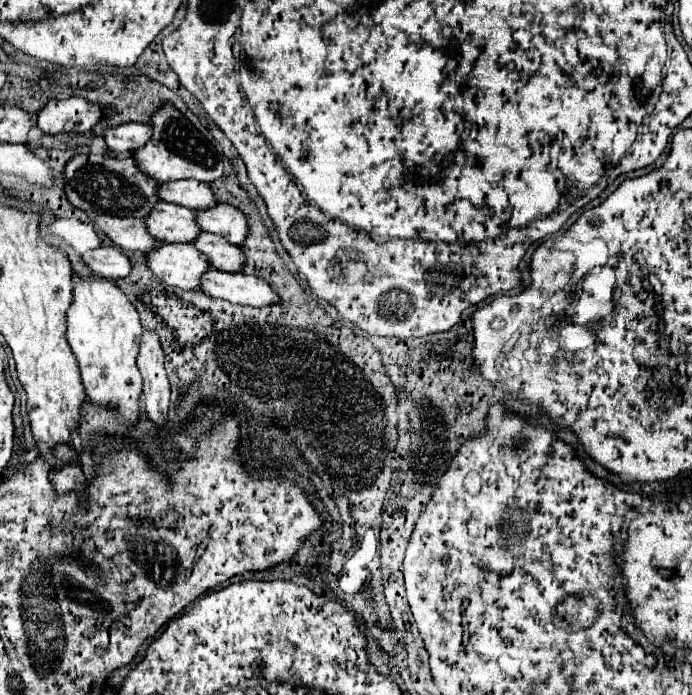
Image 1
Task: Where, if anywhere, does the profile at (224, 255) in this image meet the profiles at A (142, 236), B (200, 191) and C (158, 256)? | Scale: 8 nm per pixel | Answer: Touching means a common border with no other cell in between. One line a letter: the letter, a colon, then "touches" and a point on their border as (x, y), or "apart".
A: apart
B: apart
C: touches (203, 254)

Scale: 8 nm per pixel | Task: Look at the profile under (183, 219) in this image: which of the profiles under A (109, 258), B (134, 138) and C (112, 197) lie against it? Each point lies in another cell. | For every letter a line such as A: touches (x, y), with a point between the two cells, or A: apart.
A: apart
B: apart
C: touches (150, 210)

